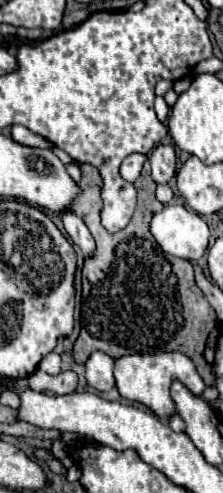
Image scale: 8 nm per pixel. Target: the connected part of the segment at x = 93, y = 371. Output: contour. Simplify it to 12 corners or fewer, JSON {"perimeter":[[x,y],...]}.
{"perimeter":[[93,352],[85,378],[95,390],[115,386],[113,358]]}

